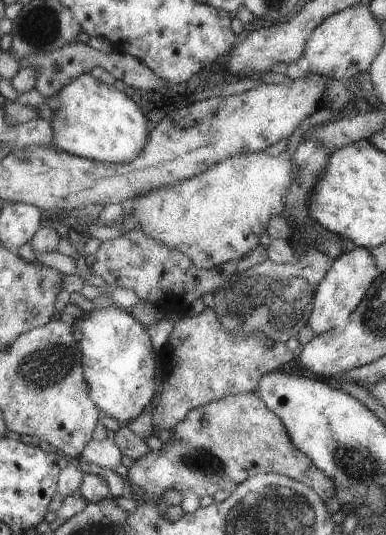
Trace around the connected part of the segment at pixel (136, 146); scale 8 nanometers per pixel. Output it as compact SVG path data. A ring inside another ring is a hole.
M91 72L80 75L78 79L70 81L64 89L60 89L54 97L50 97L48 105L54 111L52 127L55 131L55 143L59 150L83 158L92 159L102 163L128 163L143 150L147 137L154 121L144 117L140 107L112 85L97 80Z

